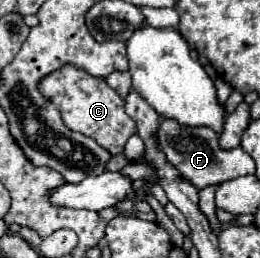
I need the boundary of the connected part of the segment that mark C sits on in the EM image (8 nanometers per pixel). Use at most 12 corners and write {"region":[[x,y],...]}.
{"region":[[61,66],[39,90],[67,128],[121,154],[137,126],[103,78]]}

